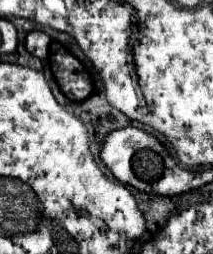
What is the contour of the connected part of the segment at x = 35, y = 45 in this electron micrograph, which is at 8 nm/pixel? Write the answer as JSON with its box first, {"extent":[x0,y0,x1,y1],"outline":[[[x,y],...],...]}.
{"extent":[27,31,51,59],"outline":[[[31,31],[27,35],[27,51],[39,59],[45,59],[47,53],[49,53],[49,45],[51,45],[51,39],[49,35],[41,33],[41,31]]]}

